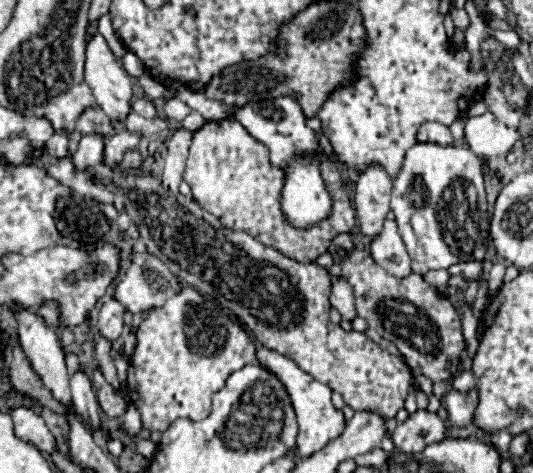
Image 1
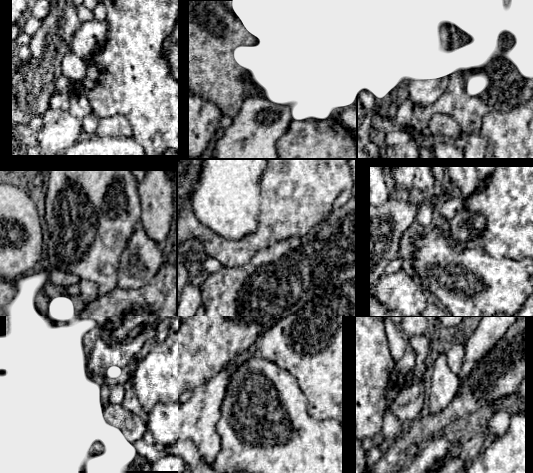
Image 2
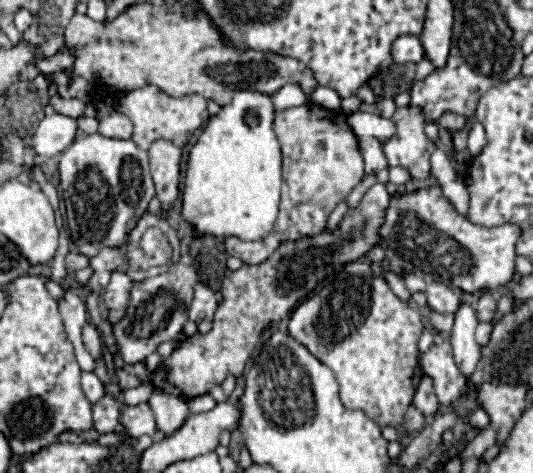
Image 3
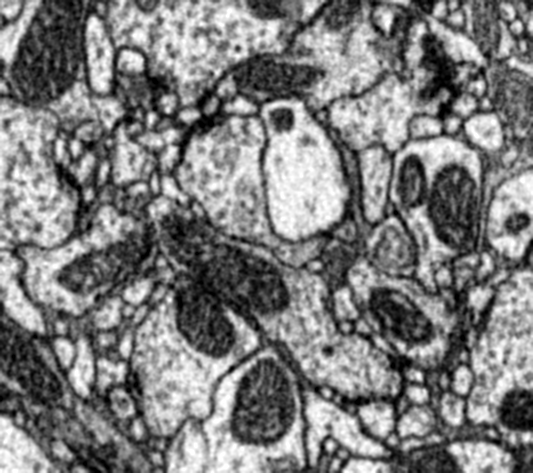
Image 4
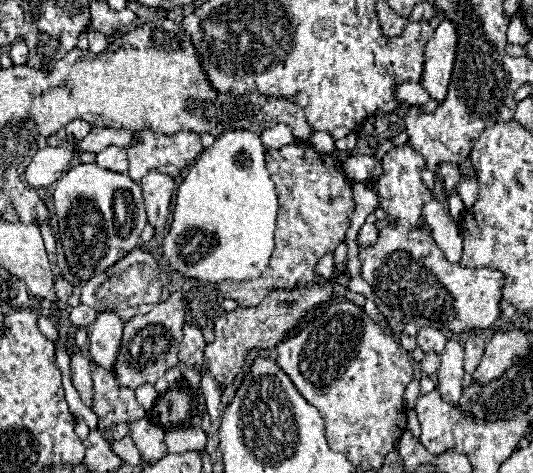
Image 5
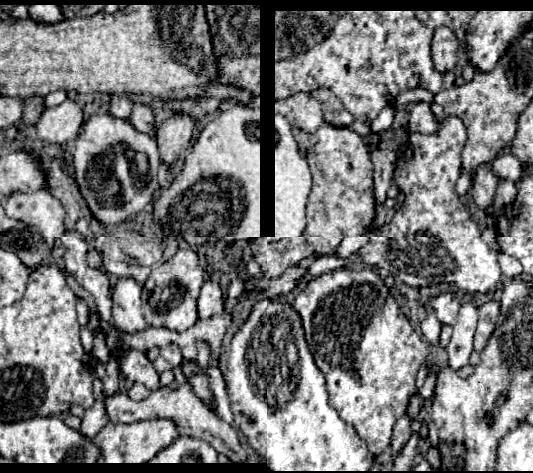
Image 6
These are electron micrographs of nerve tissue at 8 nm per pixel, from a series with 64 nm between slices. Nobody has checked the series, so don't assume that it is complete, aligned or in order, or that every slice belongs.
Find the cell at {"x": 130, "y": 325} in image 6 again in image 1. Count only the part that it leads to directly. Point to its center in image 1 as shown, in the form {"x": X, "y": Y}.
{"x": 439, "y": 202}

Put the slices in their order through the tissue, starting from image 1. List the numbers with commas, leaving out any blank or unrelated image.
1, 2, 4, 3, 5, 6

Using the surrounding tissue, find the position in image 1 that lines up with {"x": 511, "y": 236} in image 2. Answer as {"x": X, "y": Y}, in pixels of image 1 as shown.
{"x": 35, "y": 227}

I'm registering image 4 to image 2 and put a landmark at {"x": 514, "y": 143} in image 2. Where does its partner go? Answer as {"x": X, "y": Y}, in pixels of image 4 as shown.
{"x": 20, "y": 143}

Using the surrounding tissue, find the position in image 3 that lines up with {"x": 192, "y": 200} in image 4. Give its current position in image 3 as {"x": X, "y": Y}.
{"x": 349, "y": 191}

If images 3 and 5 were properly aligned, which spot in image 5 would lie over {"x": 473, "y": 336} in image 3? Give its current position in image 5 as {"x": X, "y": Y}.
{"x": 460, "y": 382}

